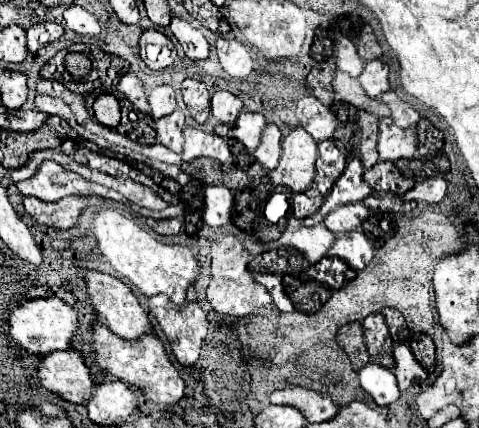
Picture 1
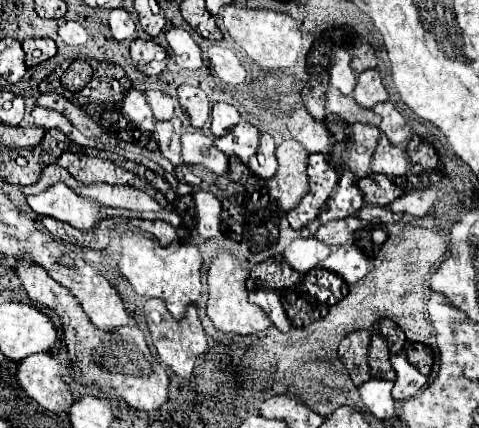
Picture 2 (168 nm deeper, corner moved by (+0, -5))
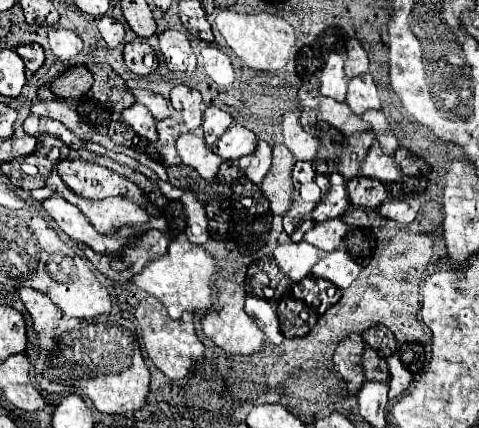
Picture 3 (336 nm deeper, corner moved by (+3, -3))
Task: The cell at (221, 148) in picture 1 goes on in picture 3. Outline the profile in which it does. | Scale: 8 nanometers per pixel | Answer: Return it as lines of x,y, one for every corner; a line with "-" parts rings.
181,133
177,137
177,151
185,165
199,171
203,177
215,177
221,165
221,157
217,157
211,149
205,147
201,133

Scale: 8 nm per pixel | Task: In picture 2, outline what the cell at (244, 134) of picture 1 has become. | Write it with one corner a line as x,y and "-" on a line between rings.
240,121
228,135
214,139
214,145
226,155
236,155
244,163
248,163
248,159
258,151
258,141
260,131
252,123

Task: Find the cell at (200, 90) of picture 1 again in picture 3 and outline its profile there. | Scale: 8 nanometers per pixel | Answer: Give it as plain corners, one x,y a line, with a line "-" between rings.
177,85
171,89
171,105
175,111
183,115
183,123
189,131
197,131
203,123
203,111
201,111
201,95
199,91

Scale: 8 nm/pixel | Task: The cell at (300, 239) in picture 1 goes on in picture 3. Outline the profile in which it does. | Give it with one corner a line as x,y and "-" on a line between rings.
307,241
301,243
287,243
287,245
279,245
275,251
275,263
277,267
293,281
299,283
303,277
307,277
311,273
311,267
323,257
323,253
319,249
315,249
313,245
309,245

